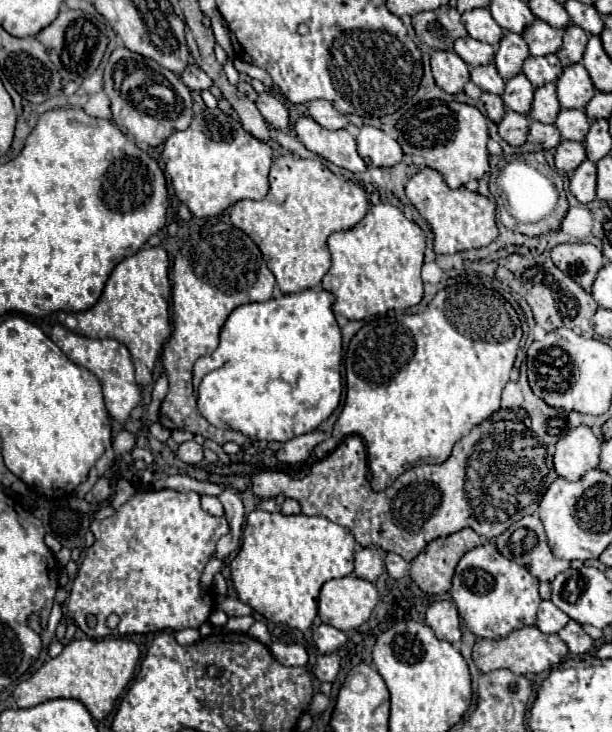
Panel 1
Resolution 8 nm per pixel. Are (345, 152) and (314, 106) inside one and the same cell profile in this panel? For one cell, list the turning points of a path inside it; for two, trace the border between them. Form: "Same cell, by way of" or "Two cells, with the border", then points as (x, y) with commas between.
Two cells, with the border (308, 113), (325, 129), (331, 131), (349, 129)

